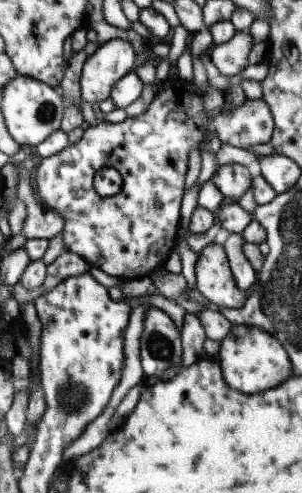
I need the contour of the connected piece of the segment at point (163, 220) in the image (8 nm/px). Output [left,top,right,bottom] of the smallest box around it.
[35,79,274,279]

